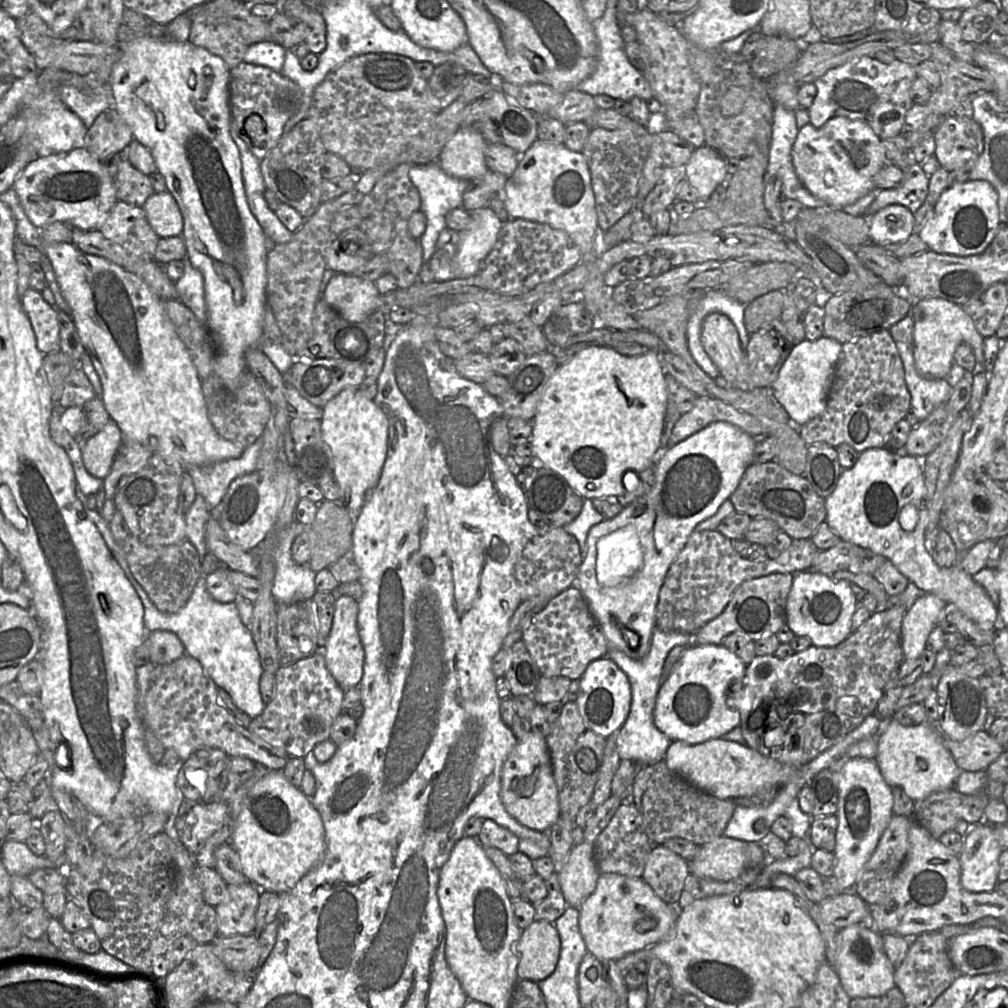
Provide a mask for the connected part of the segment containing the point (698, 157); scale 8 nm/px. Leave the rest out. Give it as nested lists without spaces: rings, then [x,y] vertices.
[[[706,145],[694,151],[686,170],[687,180],[698,192],[699,204],[709,201],[713,191],[730,177],[726,158]]]

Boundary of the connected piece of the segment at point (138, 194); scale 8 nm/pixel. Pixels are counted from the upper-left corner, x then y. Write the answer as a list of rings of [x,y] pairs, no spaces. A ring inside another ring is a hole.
[[[124,155],[114,181],[118,201],[134,206],[142,207],[154,193],[150,177],[137,170]]]

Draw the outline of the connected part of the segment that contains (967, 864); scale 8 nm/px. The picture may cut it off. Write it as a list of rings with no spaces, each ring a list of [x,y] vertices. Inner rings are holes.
[[[979,822],[971,825],[958,855],[962,886],[972,893],[996,890],[1002,851],[991,824]]]

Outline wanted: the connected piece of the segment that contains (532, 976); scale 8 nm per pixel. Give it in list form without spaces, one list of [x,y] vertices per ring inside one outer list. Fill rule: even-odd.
[[[535,920],[521,930],[518,943],[519,979],[540,982],[556,969],[560,956],[561,941],[554,924]]]

